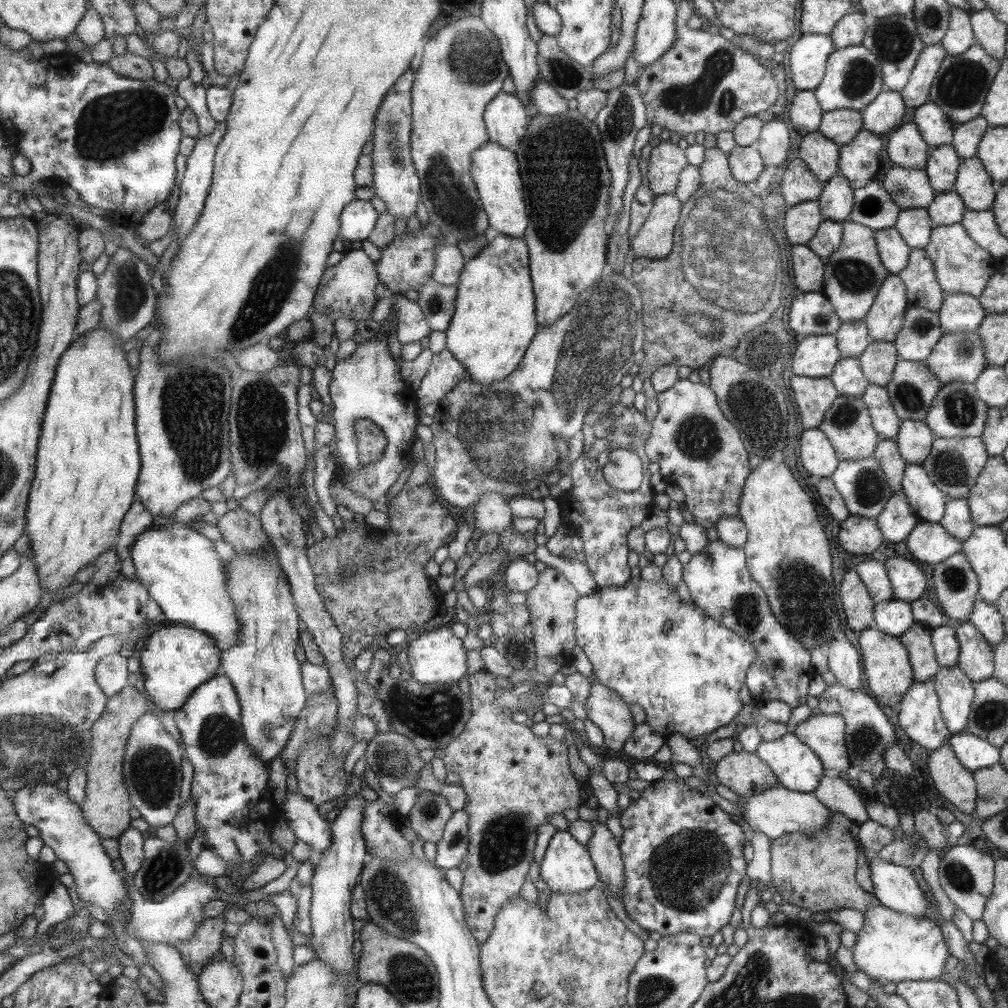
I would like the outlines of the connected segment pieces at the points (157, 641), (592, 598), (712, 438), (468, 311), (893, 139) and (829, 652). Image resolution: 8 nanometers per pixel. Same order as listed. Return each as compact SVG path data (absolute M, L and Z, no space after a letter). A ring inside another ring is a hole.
M167 621L147 639L145 649L140 653L140 670L145 677L145 691L154 704L165 712L182 708L196 688L220 673L222 650L214 638L200 629Z
M631 578L624 586L606 586L579 596L575 604L575 641L592 663L593 674L598 680L615 689L628 704L642 706L646 713L645 724L665 740L675 734L689 741L697 740L733 722L744 706L738 692L747 682L746 670L757 655L750 641L718 624L698 605L684 603L664 579L656 582ZM664 624L670 624L666 633Z
M678 379L672 388L657 393L659 411L651 420L652 431L645 444L648 463L656 463L666 485L676 485L686 495L684 504L694 517L694 522L707 529L715 526L722 516L736 516L748 476L751 475L749 453L742 433L723 415L718 397L710 384Z
M492 234L488 244L463 266L459 278L458 299L451 326L445 331L448 349L464 366L467 377L489 385L514 372L523 360L532 339L539 330L537 298L531 279L530 249L523 238Z
M914 122L905 123L888 139L888 158L900 168L925 170L931 150Z
M834 637L825 647L830 672L850 690L861 688L862 665L858 648L846 638Z

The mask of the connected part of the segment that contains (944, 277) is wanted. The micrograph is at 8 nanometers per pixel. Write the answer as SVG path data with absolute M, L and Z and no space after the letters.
M962 223L934 226L929 246L925 248L925 251L934 262L935 274L946 295L970 294L979 299L986 290L991 276L996 272L995 257L970 239Z

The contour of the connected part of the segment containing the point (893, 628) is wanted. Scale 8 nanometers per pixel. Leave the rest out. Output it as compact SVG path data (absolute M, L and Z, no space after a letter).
M896 598L875 603L874 626L890 636L904 635L914 624L910 605L909 602L900 602Z

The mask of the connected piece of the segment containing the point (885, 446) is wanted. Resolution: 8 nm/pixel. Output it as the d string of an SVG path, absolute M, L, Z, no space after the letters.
M881 438L872 458L882 466L887 474L887 483L894 493L903 488L900 482L903 482L907 469L906 461L900 456L898 440Z

